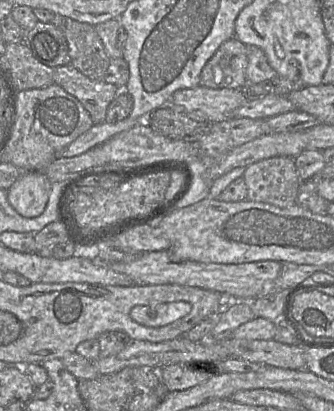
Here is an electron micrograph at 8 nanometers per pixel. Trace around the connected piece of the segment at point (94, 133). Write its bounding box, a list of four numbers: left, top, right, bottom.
[59,117,144,158]

